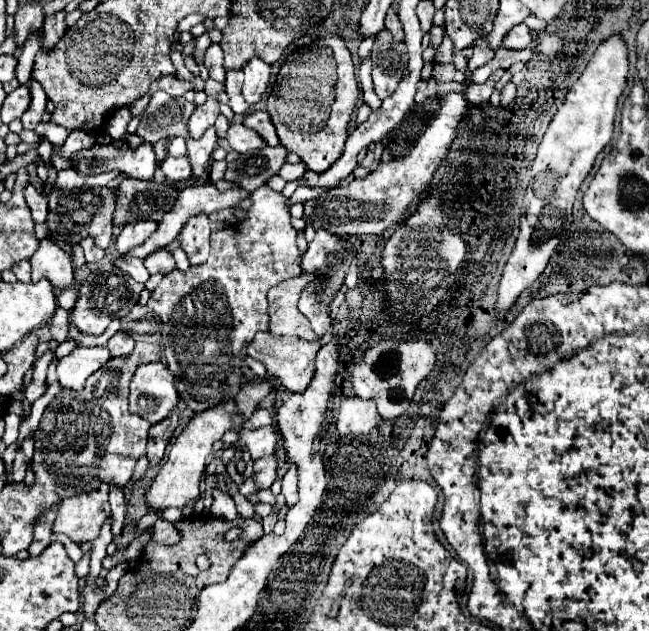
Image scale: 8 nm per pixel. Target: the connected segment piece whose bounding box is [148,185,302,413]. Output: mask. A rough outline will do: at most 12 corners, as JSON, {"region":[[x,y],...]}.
{"region":[[268,185],[148,301],[194,413],[242,379],[268,289],[302,273]]}

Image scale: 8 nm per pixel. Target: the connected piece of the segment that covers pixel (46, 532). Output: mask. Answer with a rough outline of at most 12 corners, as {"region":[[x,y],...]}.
{"region":[[56,507],[42,515],[34,527],[30,557],[50,545]]}

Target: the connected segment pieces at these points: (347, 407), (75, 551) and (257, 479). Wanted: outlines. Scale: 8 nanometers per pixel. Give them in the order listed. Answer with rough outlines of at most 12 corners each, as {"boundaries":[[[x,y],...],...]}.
{"boundaries":[[[359,397],[342,402],[340,435],[369,435],[378,425],[375,403]],[[56,535],[56,539],[66,547],[72,561],[82,559],[82,551],[70,539]],[[276,455],[254,463],[252,479],[268,489],[276,477]]]}

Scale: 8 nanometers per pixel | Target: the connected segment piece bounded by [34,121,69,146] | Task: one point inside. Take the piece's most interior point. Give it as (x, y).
(57, 135)

